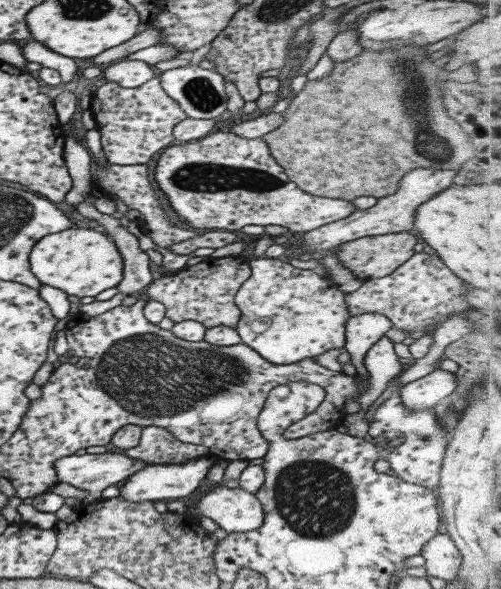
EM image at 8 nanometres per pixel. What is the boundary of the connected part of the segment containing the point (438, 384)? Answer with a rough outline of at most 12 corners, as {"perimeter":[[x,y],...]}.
{"perimeter":[[436,368],[397,394],[410,412],[434,408],[456,389]]}

